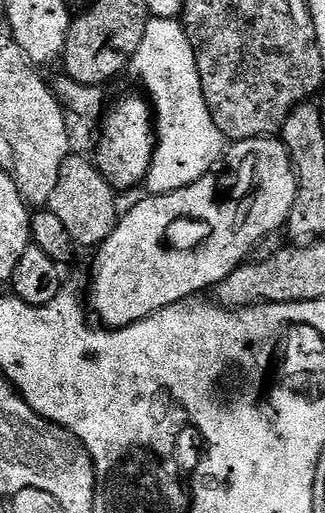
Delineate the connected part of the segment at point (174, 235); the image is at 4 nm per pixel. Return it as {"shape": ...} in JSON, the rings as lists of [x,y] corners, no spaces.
{"shape":[[[279,137],[251,138],[241,142],[232,142],[227,147],[222,159],[222,165],[213,169],[212,173],[207,174],[206,177],[198,179],[194,184],[190,184],[186,188],[178,188],[177,190],[156,192],[148,197],[152,198],[142,199],[137,206],[132,206],[125,214],[123,211],[119,215],[114,232],[110,232],[107,240],[95,251],[96,259],[92,262],[92,283],[88,286],[86,302],[90,307],[91,313],[93,315],[96,313],[104,321],[101,323],[108,328],[131,326],[132,323],[141,322],[152,314],[161,313],[166,307],[173,306],[176,302],[183,302],[185,298],[199,295],[201,292],[211,291],[222,280],[226,280],[226,276],[234,273],[239,266],[245,265],[246,259],[252,253],[254,244],[258,244],[258,240],[262,240],[264,234],[274,234],[283,231],[287,227],[288,217],[296,200],[295,168],[292,166],[292,160],[288,155],[287,148]]]}

